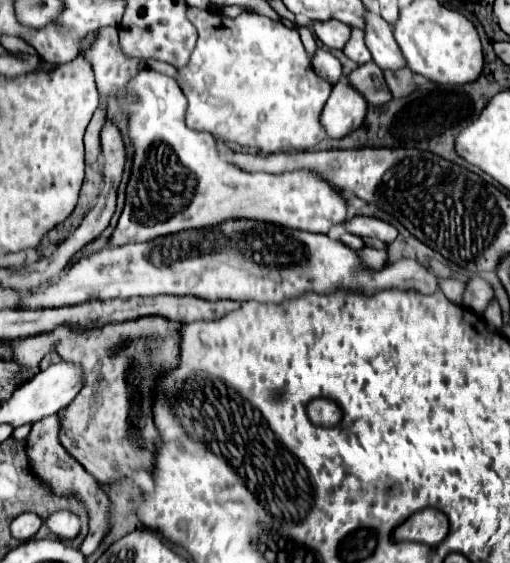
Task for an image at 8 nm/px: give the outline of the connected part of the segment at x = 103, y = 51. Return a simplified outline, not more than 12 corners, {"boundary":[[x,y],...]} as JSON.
{"boundary":[[102,27],[87,50],[101,98],[111,98],[141,60],[121,56],[118,30]]}

